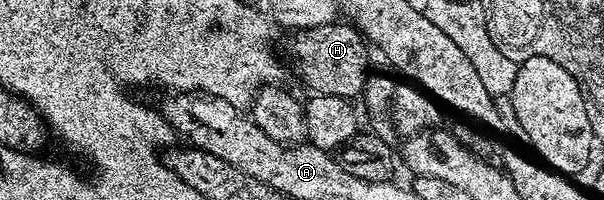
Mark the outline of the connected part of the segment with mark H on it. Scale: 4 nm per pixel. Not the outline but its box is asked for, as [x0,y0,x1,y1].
[289,22,371,98]

